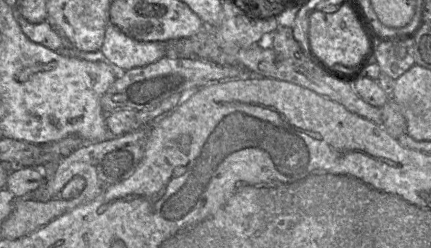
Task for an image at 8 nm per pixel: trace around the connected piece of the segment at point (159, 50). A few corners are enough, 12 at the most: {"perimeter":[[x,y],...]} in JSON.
{"perimeter":[[109,23],[96,52],[117,71],[166,57],[167,42],[138,41]]}

